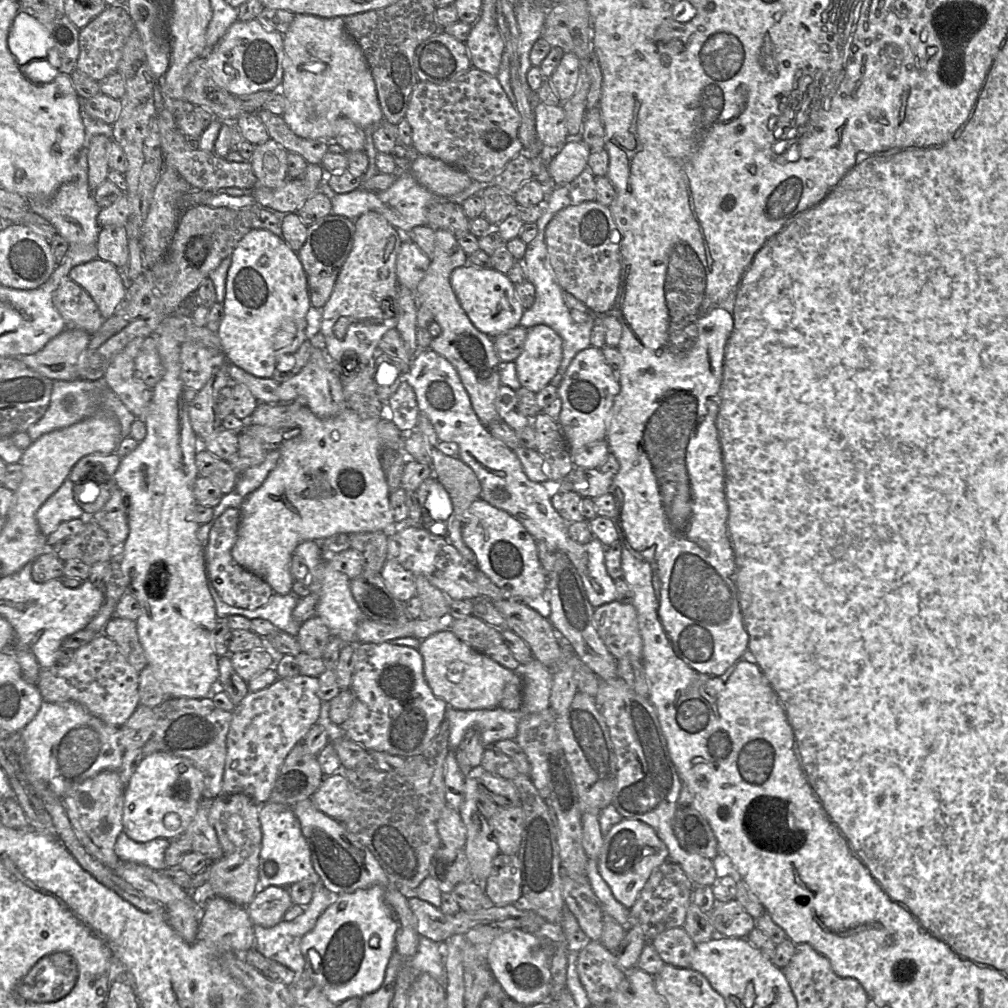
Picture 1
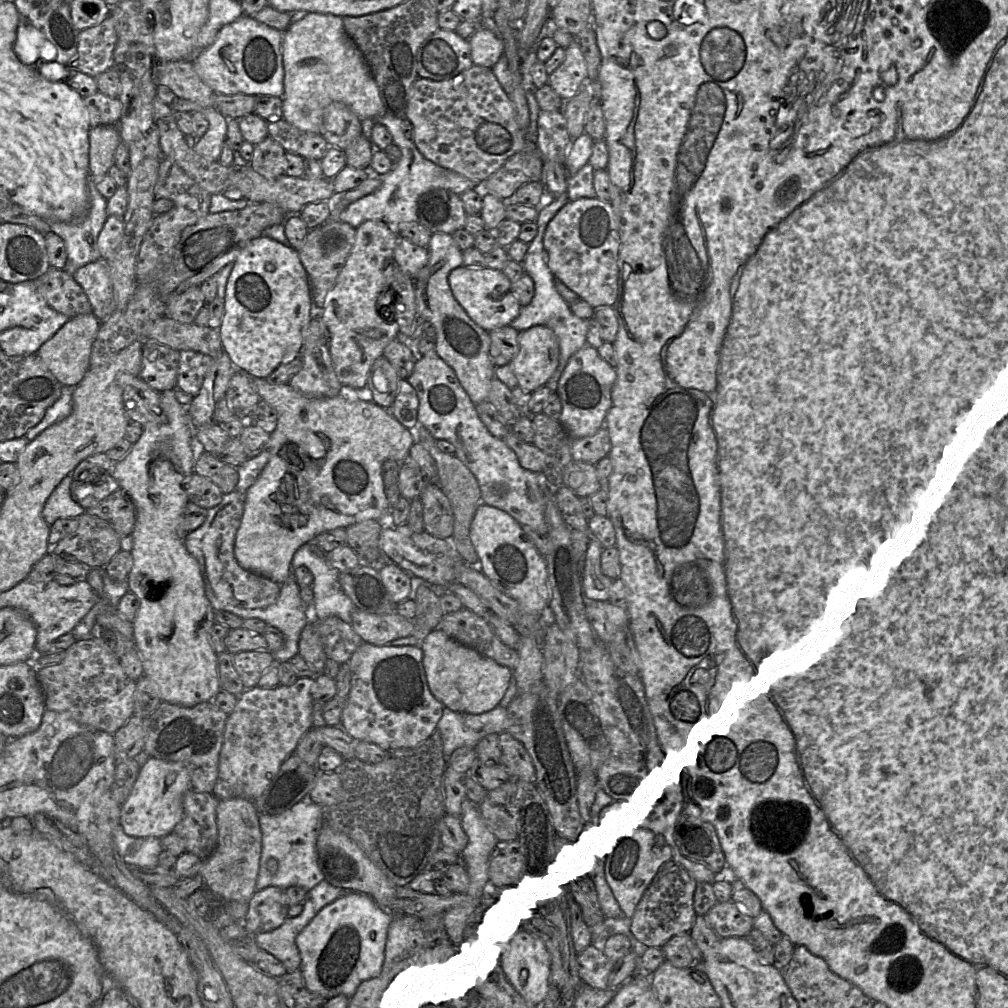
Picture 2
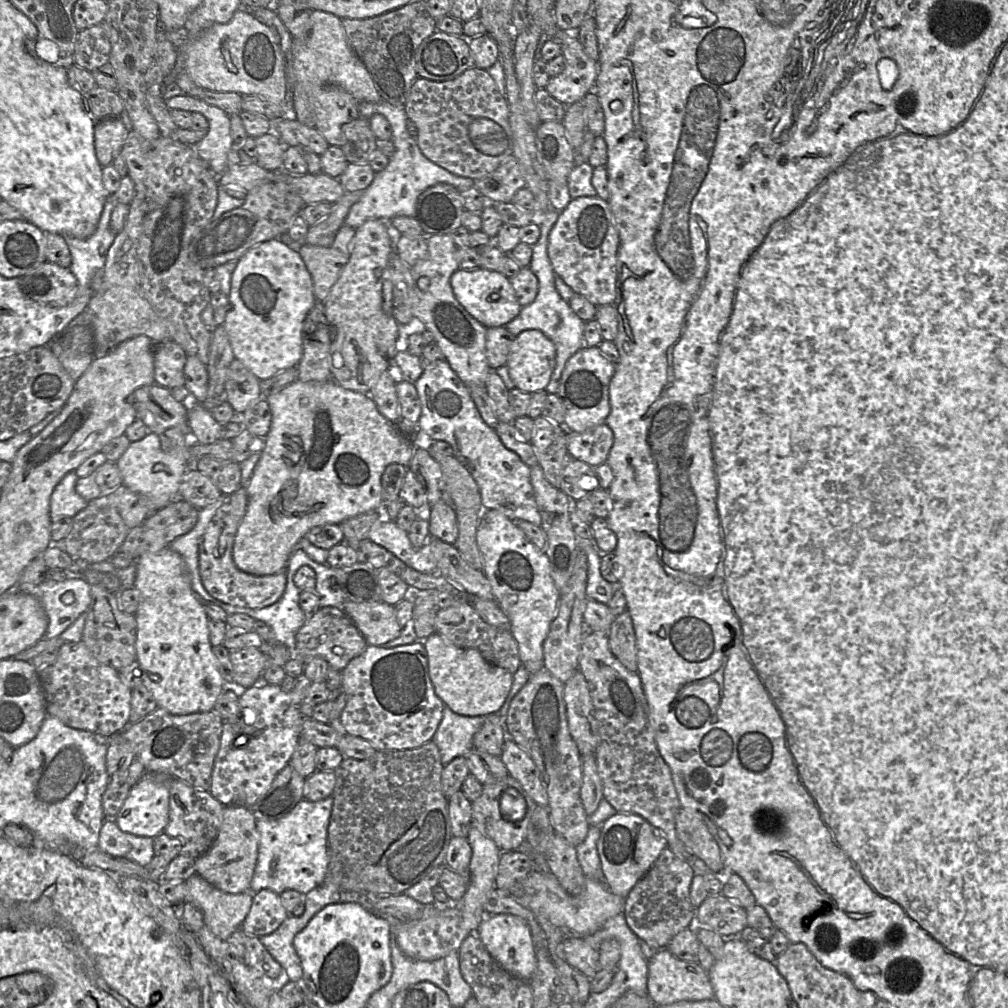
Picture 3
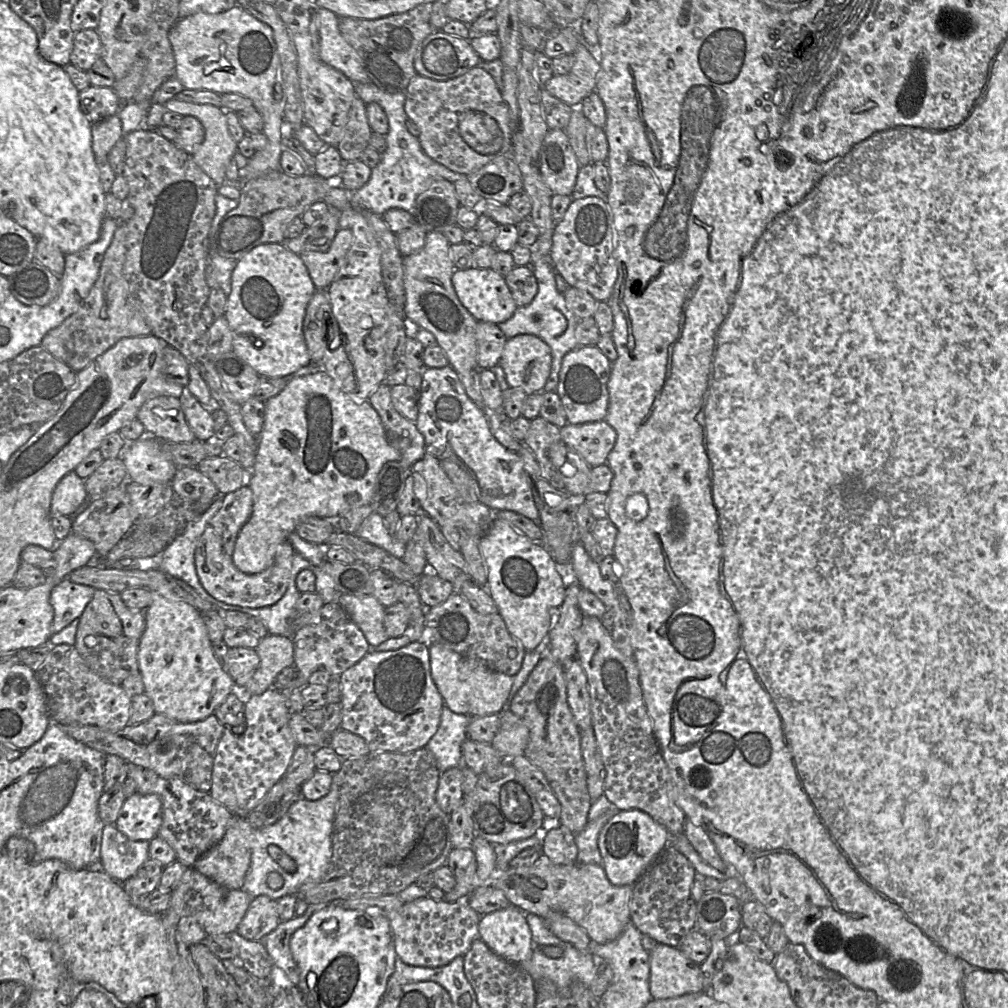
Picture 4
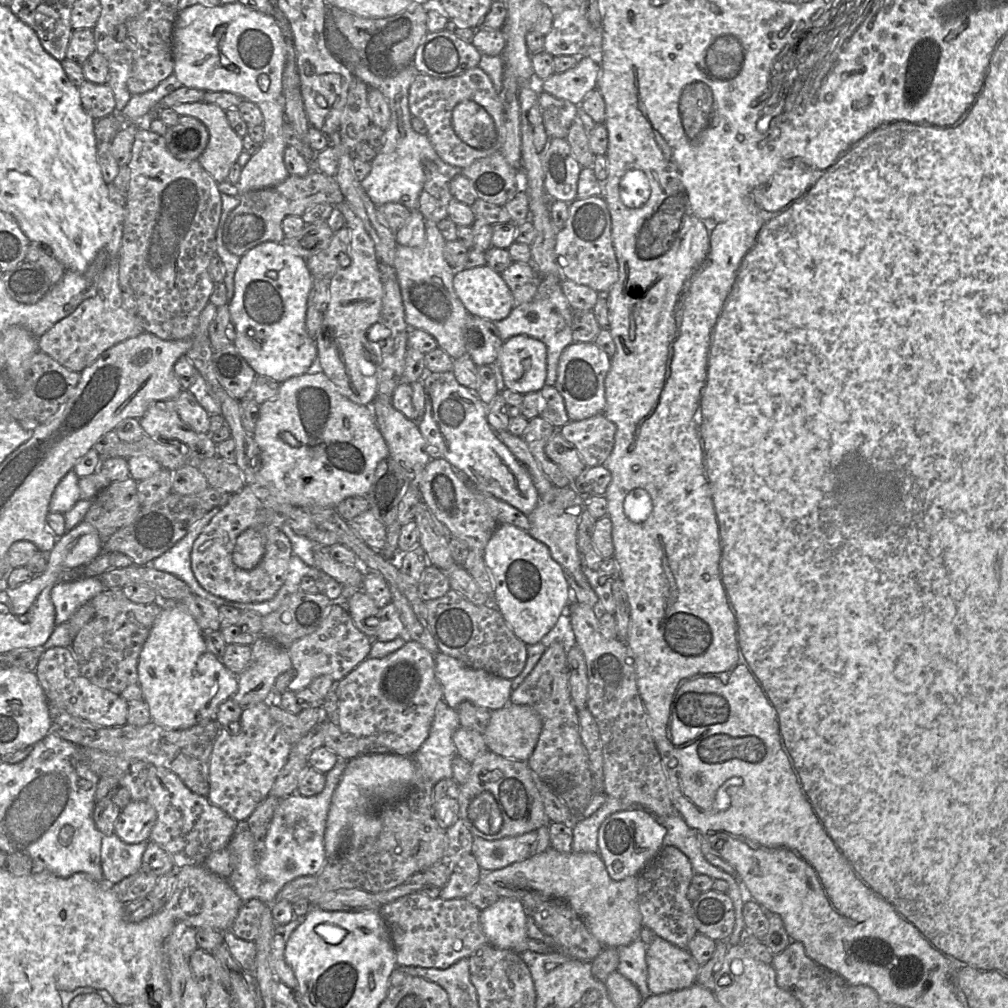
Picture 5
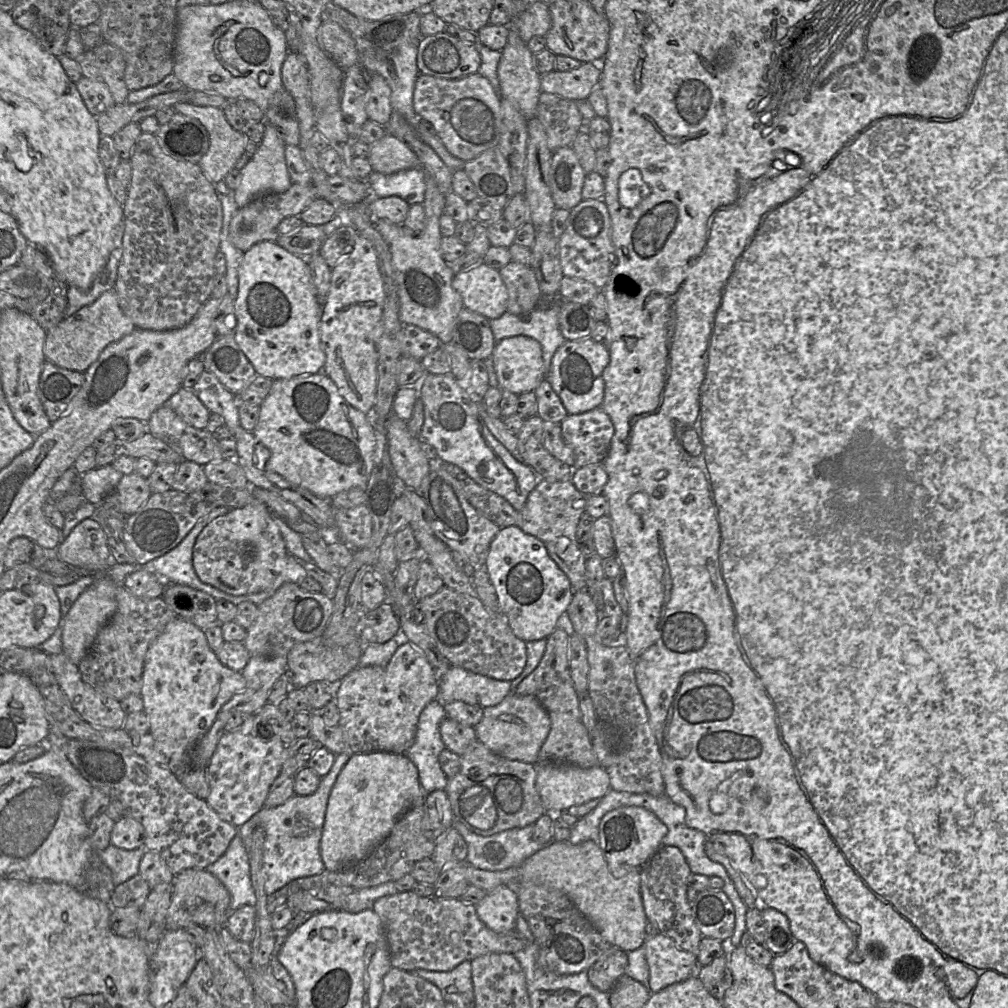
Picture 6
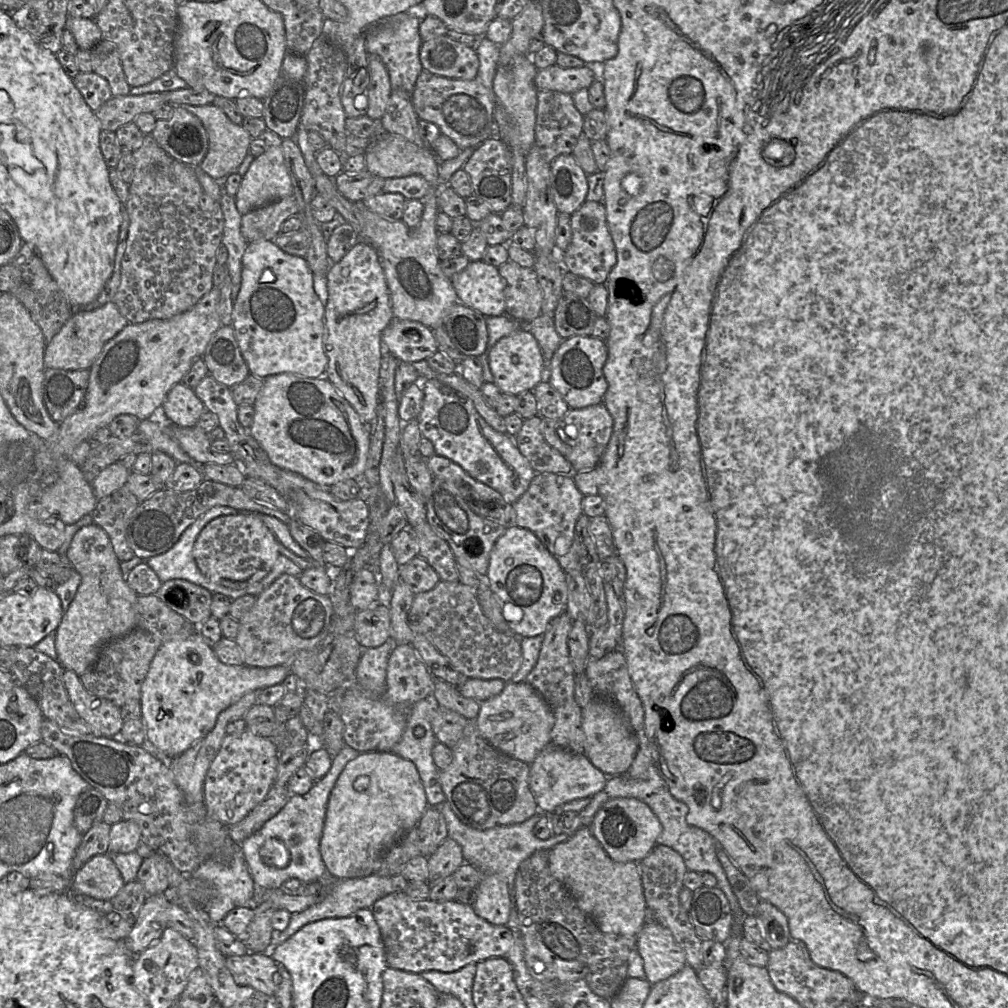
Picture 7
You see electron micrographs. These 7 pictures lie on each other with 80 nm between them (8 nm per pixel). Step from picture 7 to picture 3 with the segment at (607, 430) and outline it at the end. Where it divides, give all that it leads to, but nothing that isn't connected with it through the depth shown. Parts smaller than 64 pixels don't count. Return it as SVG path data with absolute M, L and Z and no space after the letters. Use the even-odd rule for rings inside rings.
M606 423L582 433L567 432L567 450L570 456L597 467L607 461L614 442L614 434Z

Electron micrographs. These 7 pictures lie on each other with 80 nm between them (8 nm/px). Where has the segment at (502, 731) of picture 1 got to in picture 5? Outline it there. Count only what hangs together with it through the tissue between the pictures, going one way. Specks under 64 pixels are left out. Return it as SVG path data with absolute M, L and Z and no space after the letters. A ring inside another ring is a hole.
M444 700L435 708L434 718L427 739L413 754L412 759L433 784L453 778L452 762L457 753L453 735L461 727L458 713Z

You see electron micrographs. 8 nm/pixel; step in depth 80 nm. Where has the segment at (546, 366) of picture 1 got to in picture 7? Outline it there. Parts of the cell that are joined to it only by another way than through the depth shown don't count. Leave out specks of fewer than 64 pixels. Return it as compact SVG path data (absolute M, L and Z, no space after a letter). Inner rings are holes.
M524 330L501 338L488 349L488 363L494 377L494 384L502 393L519 395L526 391L532 391L544 379L546 379L546 362L543 358L540 346L535 337Z

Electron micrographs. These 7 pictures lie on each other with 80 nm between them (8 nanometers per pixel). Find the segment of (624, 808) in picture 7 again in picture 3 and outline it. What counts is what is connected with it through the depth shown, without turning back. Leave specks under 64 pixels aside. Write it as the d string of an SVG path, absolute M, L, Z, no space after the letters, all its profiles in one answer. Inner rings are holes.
M616 811L616 814L602 824L601 835L597 842L602 870L611 892L626 898L667 846L664 834L643 817Z

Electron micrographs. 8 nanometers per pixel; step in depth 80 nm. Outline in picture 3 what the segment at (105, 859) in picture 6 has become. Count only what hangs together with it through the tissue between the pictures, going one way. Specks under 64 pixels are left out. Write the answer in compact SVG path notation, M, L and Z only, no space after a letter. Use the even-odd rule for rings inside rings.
M106 819L100 831L98 848L117 858L125 858L143 867L155 856L154 838L123 832L115 820Z

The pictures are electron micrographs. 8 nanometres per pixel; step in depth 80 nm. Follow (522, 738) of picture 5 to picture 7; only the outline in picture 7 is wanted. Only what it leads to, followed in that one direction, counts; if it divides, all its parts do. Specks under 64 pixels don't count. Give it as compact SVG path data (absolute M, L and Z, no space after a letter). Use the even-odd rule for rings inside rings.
M507 682L502 692L481 702L476 718L482 736L499 751L527 764L551 744L551 732L555 717L540 694L527 682Z

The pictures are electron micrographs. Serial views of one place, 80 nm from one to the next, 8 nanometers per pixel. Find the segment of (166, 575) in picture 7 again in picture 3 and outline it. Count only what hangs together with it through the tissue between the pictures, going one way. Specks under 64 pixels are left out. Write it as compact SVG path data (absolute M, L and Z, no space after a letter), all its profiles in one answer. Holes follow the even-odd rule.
M221 494L219 499L214 503L200 509L198 520L194 528L188 533L175 538L169 545L172 550L183 558L190 575L192 590L199 595L202 600L206 600L208 592L202 584L199 572L198 543L207 525L228 496L229 495Z

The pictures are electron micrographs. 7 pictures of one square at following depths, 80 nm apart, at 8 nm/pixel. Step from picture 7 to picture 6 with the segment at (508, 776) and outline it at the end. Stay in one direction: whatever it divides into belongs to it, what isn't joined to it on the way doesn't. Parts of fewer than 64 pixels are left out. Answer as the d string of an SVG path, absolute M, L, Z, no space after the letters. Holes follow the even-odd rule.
M480 740L471 743L460 756L461 769L449 778L445 791L454 816L470 831L481 836L522 828L536 821L546 812L536 785L536 766L502 757Z

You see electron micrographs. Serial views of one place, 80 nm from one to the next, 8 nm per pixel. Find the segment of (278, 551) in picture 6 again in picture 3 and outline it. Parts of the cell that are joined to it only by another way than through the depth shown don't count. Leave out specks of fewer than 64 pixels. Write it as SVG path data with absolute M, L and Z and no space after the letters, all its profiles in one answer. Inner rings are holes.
M245 487L230 494L206 527L198 543L199 572L207 592L223 603L237 607L260 609L277 602L283 595L286 570L272 575L255 576L239 570L233 562L232 549L238 527L246 513L248 497Z

